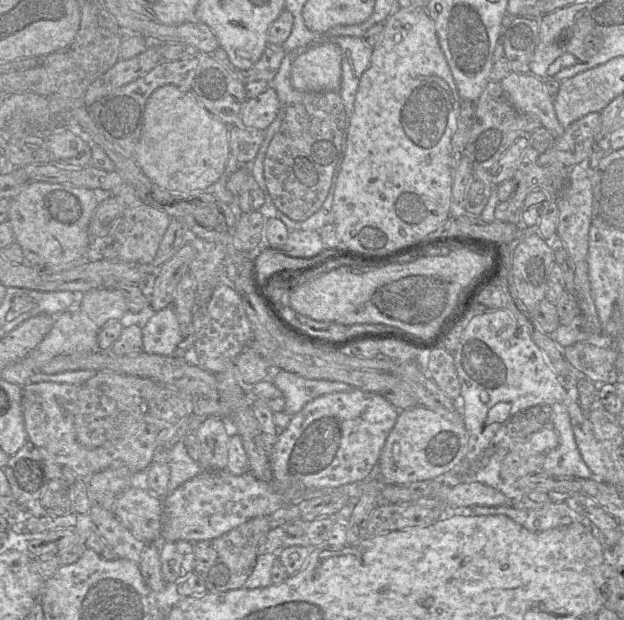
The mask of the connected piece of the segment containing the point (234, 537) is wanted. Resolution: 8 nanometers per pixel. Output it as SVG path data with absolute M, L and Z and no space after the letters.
M260 516L249 519L217 538L191 542L195 557L193 572L204 580L207 592L223 593L242 588L255 568L259 542L271 528L269 517Z

